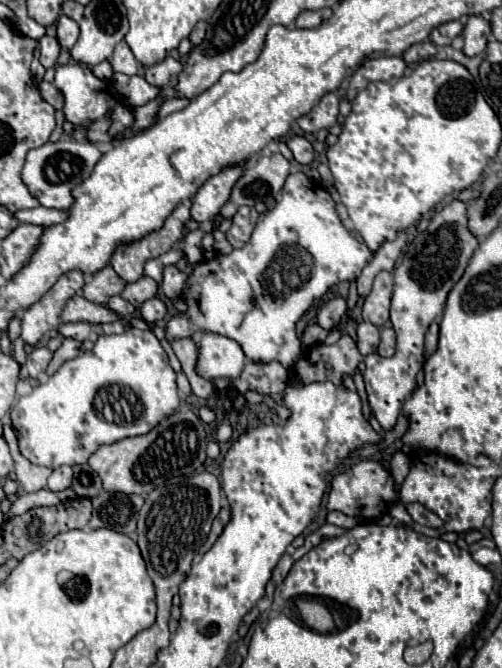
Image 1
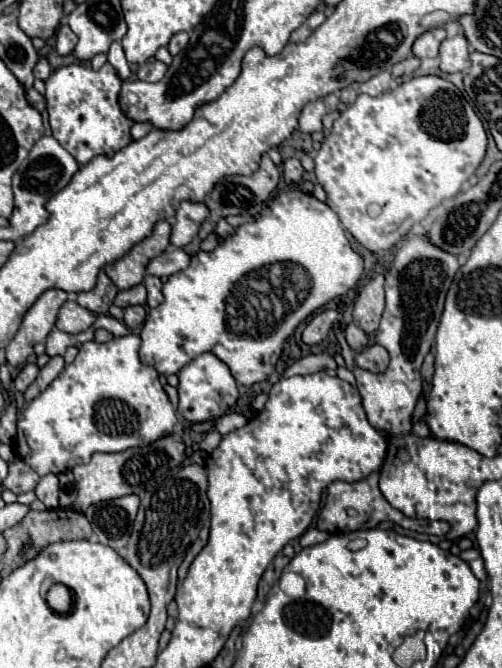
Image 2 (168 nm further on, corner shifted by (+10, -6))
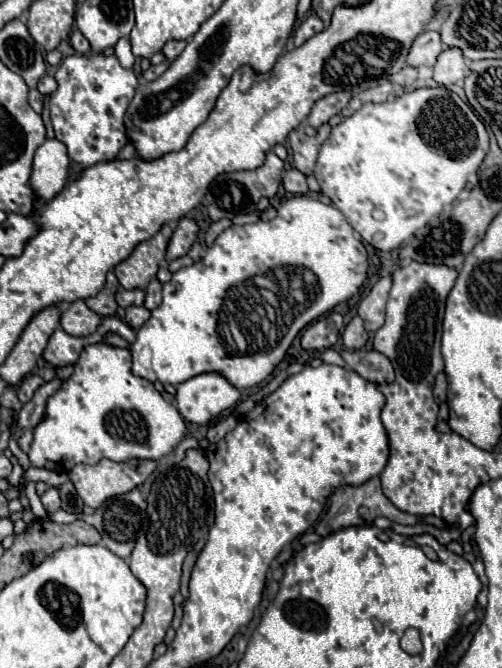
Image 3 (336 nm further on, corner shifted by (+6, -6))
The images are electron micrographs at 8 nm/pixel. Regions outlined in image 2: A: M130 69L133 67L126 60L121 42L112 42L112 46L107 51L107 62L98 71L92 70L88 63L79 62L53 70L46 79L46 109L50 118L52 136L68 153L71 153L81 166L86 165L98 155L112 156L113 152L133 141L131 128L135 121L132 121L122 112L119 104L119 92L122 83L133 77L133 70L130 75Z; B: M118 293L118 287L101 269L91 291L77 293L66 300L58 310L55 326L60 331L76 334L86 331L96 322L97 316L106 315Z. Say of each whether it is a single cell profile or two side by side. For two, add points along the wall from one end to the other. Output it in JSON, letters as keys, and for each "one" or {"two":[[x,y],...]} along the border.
{"A":{"two":[[108,62],[115,71],[115,74],[123,81]]},"B":{"two":[[73,297],[81,306],[87,308],[96,316]]}}

